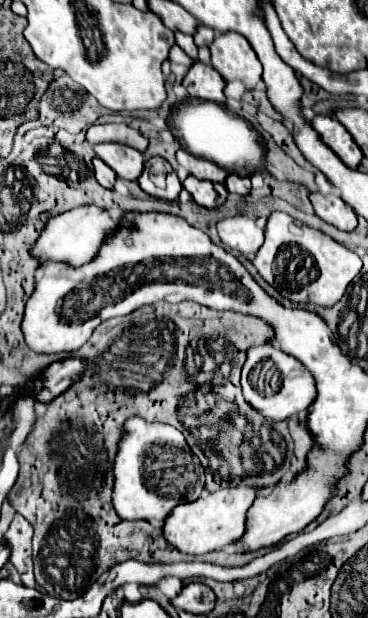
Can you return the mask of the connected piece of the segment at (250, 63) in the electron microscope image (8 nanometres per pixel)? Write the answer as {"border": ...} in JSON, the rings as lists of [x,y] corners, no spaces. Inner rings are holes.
{"border":[[[235,31],[219,33],[215,41],[209,45],[211,63],[221,73],[225,81],[243,81],[249,89],[253,89],[261,81],[261,63],[253,51],[253,47],[243,39],[243,35]]]}

